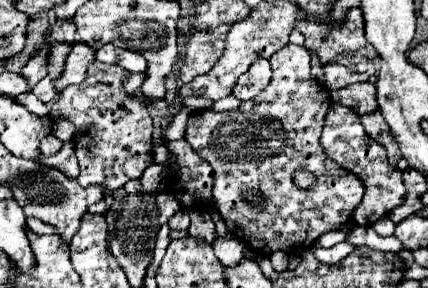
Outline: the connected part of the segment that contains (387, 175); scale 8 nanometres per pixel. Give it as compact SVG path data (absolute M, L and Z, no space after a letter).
M343 104L331 106L331 110L325 118L323 134L321 134L321 148L327 154L327 158L331 158L335 164L339 164L341 168L355 174L365 186L363 200L353 212L353 222L357 226L371 226L379 218L383 218L387 212L391 212L393 208L403 204L405 194L407 194L405 184L403 184L403 172L387 162L385 148L381 144L373 142L365 134L359 116L351 108L345 108Z

